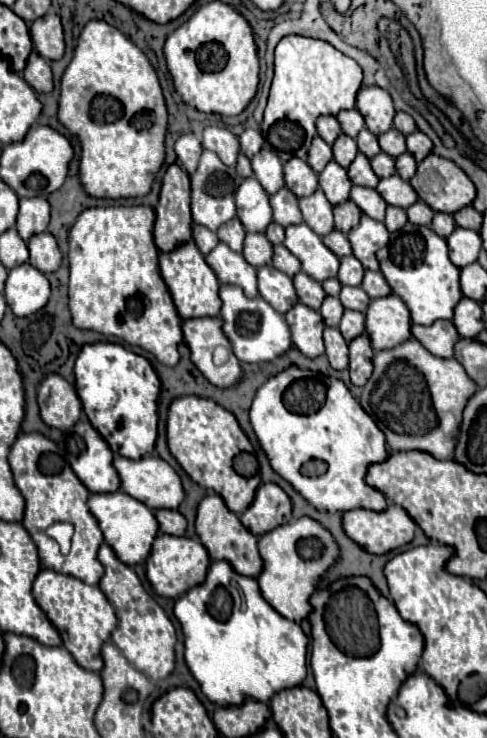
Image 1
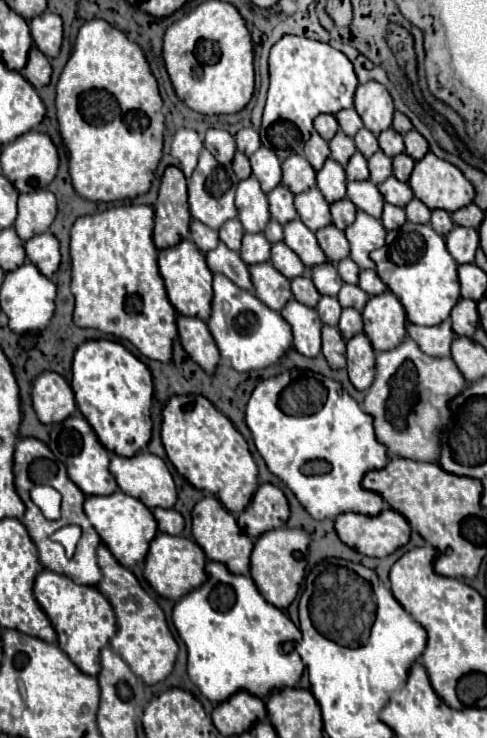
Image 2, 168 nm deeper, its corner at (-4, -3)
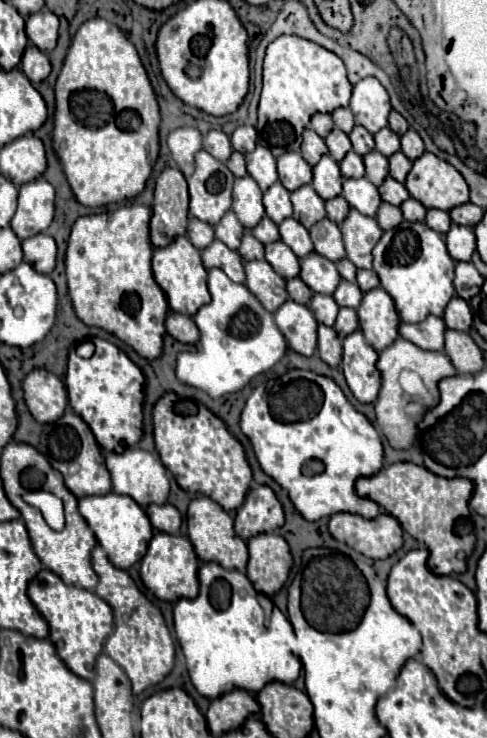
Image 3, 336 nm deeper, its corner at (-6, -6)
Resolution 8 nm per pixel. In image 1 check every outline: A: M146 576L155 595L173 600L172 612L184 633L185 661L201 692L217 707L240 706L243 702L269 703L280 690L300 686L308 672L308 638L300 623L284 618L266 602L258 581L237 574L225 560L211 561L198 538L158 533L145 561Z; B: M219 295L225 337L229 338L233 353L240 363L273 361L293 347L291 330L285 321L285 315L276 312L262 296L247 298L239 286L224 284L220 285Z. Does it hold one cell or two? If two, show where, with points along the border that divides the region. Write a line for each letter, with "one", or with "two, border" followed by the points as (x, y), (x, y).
A: two, border (211, 561), (203, 581), (173, 600)
B: one

